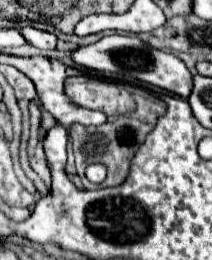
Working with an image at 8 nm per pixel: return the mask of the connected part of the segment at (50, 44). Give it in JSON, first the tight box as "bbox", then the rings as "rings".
{"bbox":[20,26,56,52],"rings":[[[24,26],[20,28],[20,34],[24,34],[26,42],[42,52],[52,52],[56,48],[56,34],[50,34],[50,32],[44,32],[44,30],[38,30],[38,28],[32,28],[32,26]]]}

